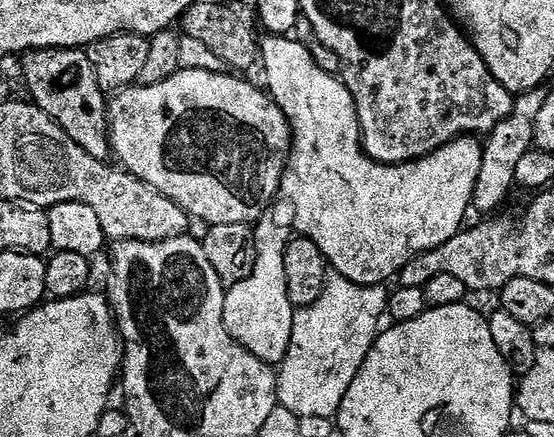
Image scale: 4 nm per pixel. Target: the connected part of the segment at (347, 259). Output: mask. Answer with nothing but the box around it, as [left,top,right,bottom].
[223,35,483,367]

